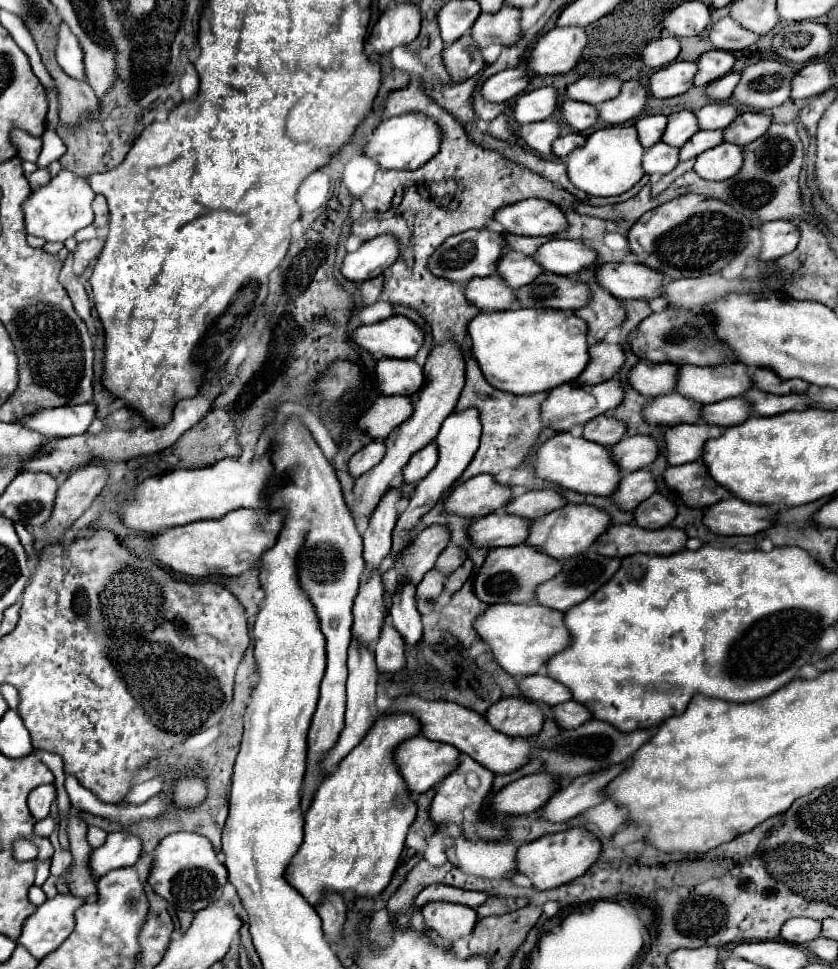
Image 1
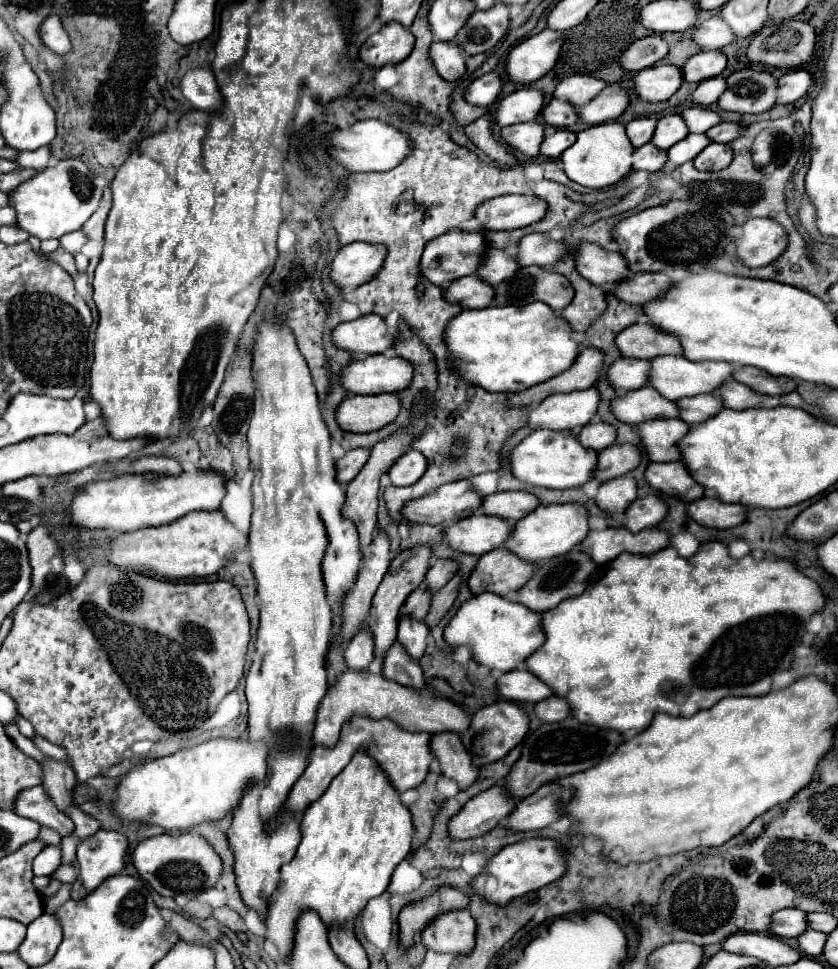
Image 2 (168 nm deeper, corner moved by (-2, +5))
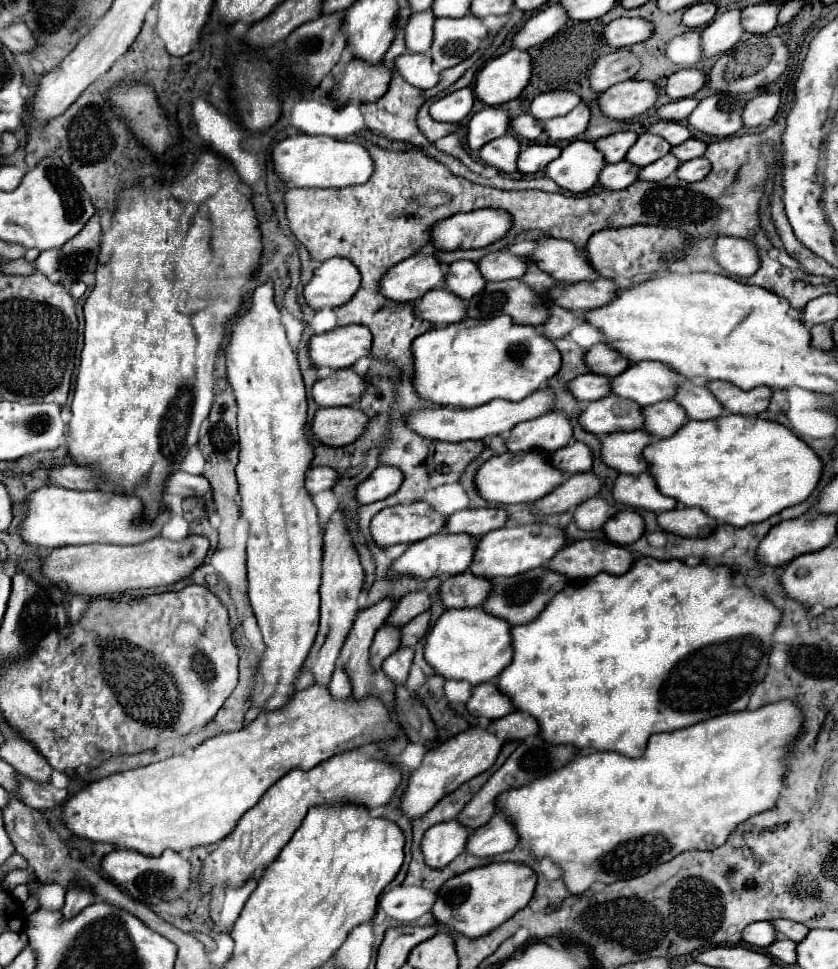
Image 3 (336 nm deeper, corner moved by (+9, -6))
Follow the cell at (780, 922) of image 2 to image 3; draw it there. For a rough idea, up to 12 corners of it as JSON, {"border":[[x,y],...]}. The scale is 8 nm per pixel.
{"border":[[769,921],[745,927],[743,941],[769,947],[777,931]]}

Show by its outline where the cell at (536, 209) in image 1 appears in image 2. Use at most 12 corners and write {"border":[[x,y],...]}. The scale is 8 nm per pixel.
{"border":[[534,196],[486,200],[474,216],[484,230],[516,230],[546,216]]}

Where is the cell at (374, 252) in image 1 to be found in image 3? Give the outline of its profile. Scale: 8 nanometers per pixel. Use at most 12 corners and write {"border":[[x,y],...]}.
{"border":[[343,257],[315,269],[305,287],[313,309],[339,307],[359,289]]}

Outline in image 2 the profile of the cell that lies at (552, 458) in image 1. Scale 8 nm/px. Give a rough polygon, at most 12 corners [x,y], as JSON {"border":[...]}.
{"border":[[532,432],[510,454],[514,478],[576,488],[596,452],[572,432]]}

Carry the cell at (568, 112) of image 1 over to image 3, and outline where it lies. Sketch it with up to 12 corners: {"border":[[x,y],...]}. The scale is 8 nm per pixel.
{"border":[[533,115],[511,119],[517,137],[529,141],[543,139],[543,125]]}

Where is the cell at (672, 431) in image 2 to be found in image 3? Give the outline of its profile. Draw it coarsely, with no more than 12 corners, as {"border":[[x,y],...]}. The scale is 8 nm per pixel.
{"border":[[647,431],[603,437],[603,461],[619,473],[647,471]]}

